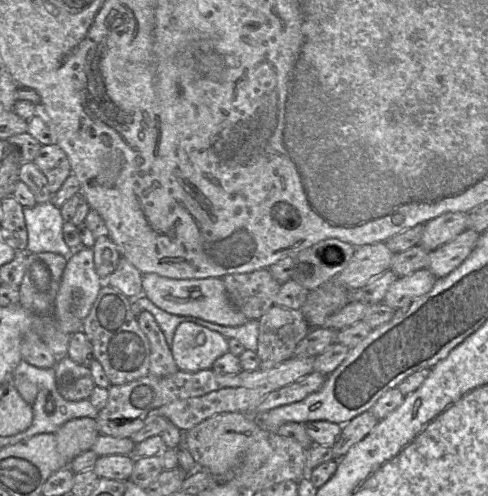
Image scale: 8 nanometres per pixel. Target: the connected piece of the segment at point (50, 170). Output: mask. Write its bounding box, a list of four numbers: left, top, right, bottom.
[33,145,72,195]

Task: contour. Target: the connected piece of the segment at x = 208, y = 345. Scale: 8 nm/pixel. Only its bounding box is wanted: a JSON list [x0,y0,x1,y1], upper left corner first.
[171,322,228,373]

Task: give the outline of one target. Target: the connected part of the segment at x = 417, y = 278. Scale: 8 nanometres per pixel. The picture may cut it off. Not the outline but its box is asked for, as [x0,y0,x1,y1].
[381,269,437,309]

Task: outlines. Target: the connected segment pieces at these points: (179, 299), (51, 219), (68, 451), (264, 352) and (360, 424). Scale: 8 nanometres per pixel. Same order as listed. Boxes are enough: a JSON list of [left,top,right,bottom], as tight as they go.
[[143,273,247,327],[23,202,73,260],[55,418,99,462],[256,306,311,369],[332,412,379,461]]

